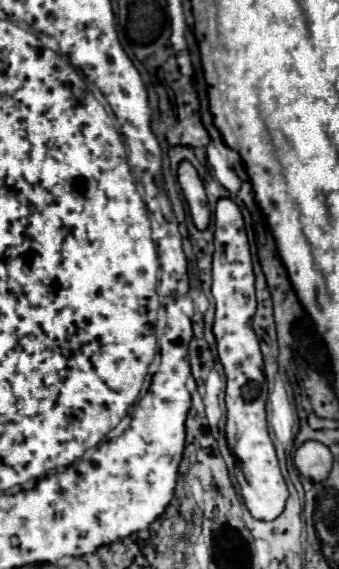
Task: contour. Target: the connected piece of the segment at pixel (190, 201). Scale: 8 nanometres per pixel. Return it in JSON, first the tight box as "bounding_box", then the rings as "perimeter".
{"bounding_box":[177,161,209,231],"perimeter":[[[189,161],[179,163],[177,181],[181,185],[181,191],[185,195],[185,201],[189,205],[191,219],[199,231],[203,231],[209,225],[209,203],[203,189],[203,183],[195,171],[195,167]]]}

